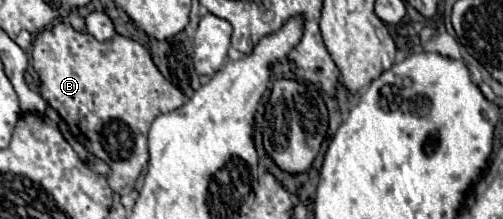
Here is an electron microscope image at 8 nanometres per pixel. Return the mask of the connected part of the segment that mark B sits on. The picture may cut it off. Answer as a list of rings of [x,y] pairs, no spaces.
[[[59,22],[51,30],[43,30],[33,42],[31,58],[33,58],[35,72],[43,82],[39,94],[45,98],[49,106],[53,106],[61,114],[71,134],[87,148],[87,152],[113,166],[111,176],[107,176],[111,190],[121,196],[129,194],[135,188],[135,180],[139,178],[141,170],[149,162],[147,132],[151,122],[159,114],[167,114],[173,112],[175,108],[181,108],[185,102],[183,92],[175,88],[155,68],[149,50],[143,48],[139,42],[125,36],[115,36],[107,42],[99,42],[91,34],[73,30],[69,22]]]

